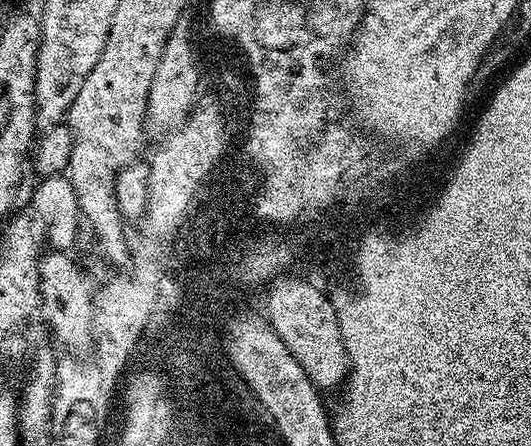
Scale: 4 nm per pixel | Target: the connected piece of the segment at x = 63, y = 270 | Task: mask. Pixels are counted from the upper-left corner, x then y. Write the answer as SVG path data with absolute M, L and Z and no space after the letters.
M52 249L52 254L44 253L39 260L39 291L41 292L41 318L44 323L51 325L50 337L60 342L67 349L67 352L75 352L71 350L83 350L92 345L93 335L95 332L95 300L93 297L93 286L87 283L85 275L79 271L79 266L70 258L70 253L64 252L62 249Z

